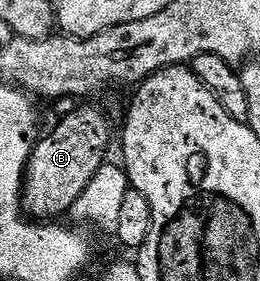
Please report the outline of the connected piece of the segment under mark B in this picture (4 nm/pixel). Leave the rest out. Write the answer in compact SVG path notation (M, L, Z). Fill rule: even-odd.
M93 105L71 110L54 127L53 133L46 137L44 134L33 150L23 182L23 205L28 216L57 219L60 213L68 214L101 166L106 164L108 157L105 156L112 141L114 144L115 133L113 137L113 125L108 115Z

